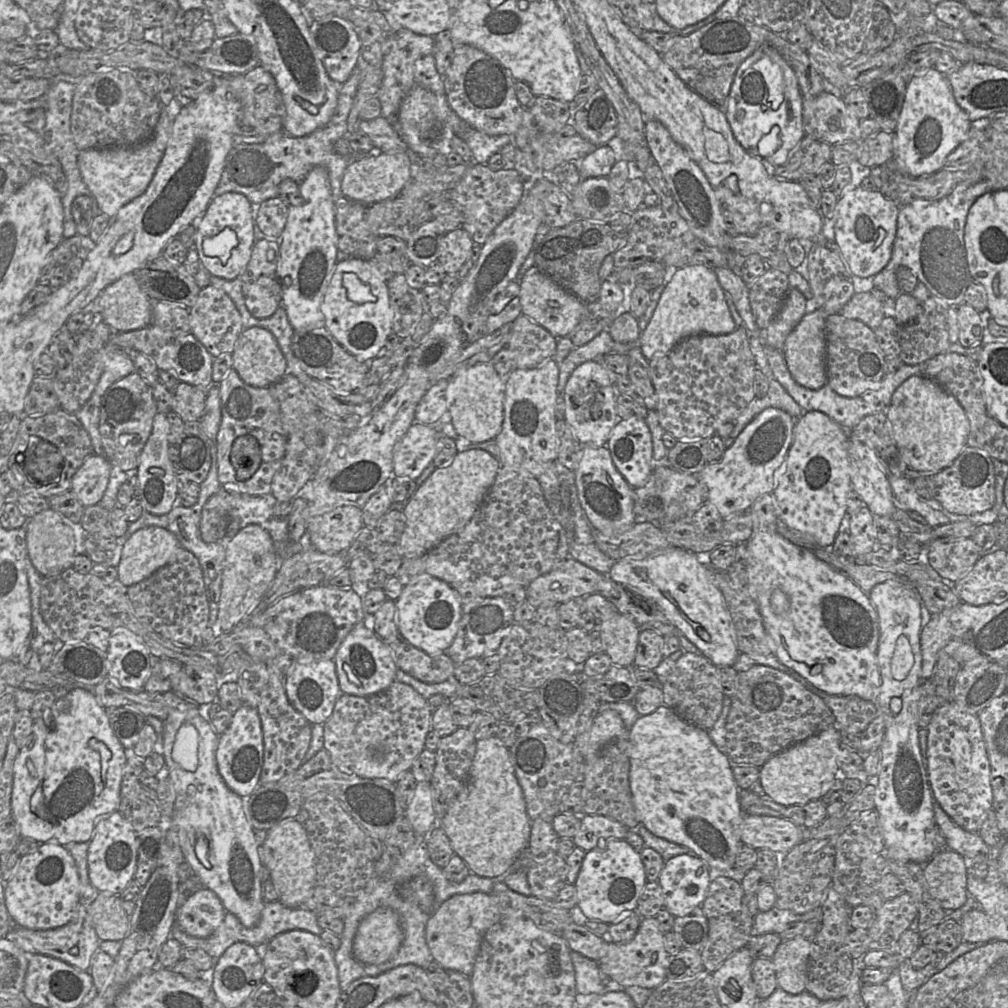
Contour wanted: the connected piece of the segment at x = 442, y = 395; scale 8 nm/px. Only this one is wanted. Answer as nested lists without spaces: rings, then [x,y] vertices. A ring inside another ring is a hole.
[[[442,379],[429,387],[416,407],[415,423],[437,427],[448,410],[446,401],[448,381],[448,379]]]

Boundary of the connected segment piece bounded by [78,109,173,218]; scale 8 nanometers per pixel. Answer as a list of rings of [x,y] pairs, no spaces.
[[[162,109],[153,135],[143,143],[132,147],[93,148],[79,151],[78,167],[88,190],[100,210],[110,218],[115,217],[122,206],[144,193],[158,167],[173,127],[173,120]]]

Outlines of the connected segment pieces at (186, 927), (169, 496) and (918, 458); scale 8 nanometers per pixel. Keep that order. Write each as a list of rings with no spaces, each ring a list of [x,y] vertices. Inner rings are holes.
[[[204,887],[179,906],[176,925],[190,936],[206,938],[221,925],[225,914],[226,910],[219,897]]]
[[[157,412],[153,419],[151,433],[140,453],[138,466],[134,471],[138,481],[138,498],[144,510],[154,515],[164,515],[169,513],[174,506],[182,506],[173,465],[169,458],[168,430],[166,414]]]
[[[912,375],[893,393],[886,412],[891,432],[906,455],[908,468],[940,471],[950,466],[967,446],[970,423],[958,400],[933,379]]]

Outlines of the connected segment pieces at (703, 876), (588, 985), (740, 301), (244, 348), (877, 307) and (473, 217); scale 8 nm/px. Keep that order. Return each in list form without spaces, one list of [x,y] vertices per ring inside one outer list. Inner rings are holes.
[[[695,854],[676,855],[665,862],[657,882],[663,890],[664,908],[674,917],[701,906],[711,882],[709,867]]]
[[[570,951],[575,971],[576,992],[579,995],[603,994],[607,992],[607,978],[600,970],[598,962],[576,952]]]
[[[711,268],[724,291],[727,291],[733,299],[739,315],[743,320],[743,326],[749,335],[759,335],[760,328],[757,326],[749,302],[749,287],[730,268]]]
[[[262,327],[244,329],[232,357],[232,368],[253,387],[271,387],[287,374],[282,351],[271,332]]]
[[[871,291],[855,293],[841,309],[840,314],[860,320],[870,329],[876,329],[885,317],[885,305]]]
[[[473,162],[468,164],[463,178],[449,193],[450,198],[462,208],[464,215],[462,228],[469,233],[474,244],[482,246],[496,227],[518,206],[525,196],[527,188],[528,183],[514,168],[493,171],[486,164]]]

